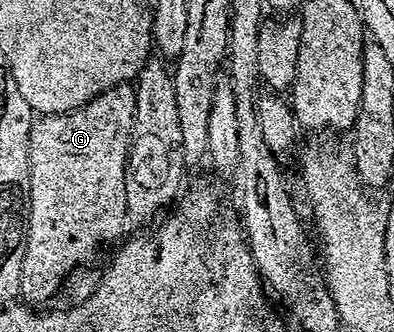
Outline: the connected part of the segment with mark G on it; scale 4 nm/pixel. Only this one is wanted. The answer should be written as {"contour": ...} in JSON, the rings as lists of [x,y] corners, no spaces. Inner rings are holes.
{"contour":[[[117,83],[107,89],[97,93],[96,96],[90,101],[85,101],[78,109],[70,109],[67,113],[48,113],[39,116],[37,120],[30,126],[30,134],[28,135],[28,175],[30,176],[30,188],[28,190],[28,208],[26,211],[26,239],[22,246],[22,270],[20,271],[20,279],[18,280],[18,289],[23,293],[25,300],[30,303],[38,303],[34,301],[46,301],[58,288],[62,285],[62,280],[73,271],[77,265],[86,265],[94,257],[94,252],[101,247],[105,241],[110,241],[122,229],[122,224],[127,224],[128,218],[126,216],[126,155],[130,151],[130,132],[132,131],[132,123],[134,122],[134,112],[136,111],[136,95],[134,94],[135,86],[130,83]]]}

